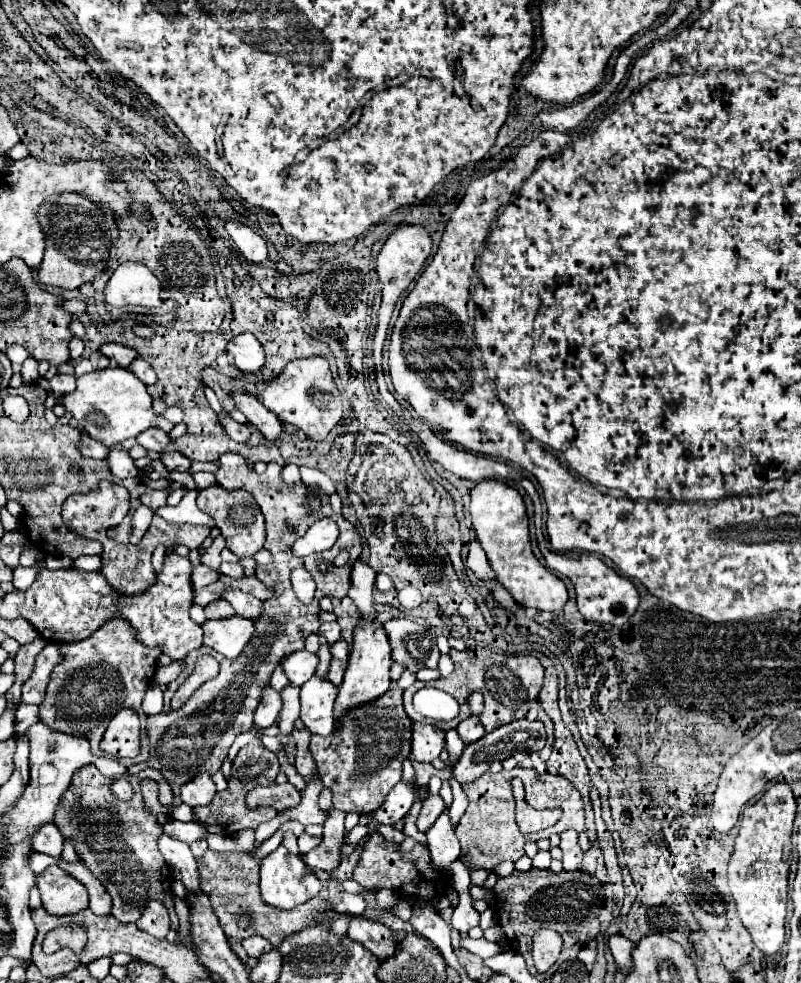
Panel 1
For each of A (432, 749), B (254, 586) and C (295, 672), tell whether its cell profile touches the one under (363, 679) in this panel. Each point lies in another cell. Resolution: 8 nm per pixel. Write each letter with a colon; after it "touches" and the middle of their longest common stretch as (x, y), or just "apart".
A: apart
B: apart
C: apart

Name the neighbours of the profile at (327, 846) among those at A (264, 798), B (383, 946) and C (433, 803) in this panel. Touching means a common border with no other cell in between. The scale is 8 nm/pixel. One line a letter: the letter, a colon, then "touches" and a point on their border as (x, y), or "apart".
A: apart
B: apart
C: apart

